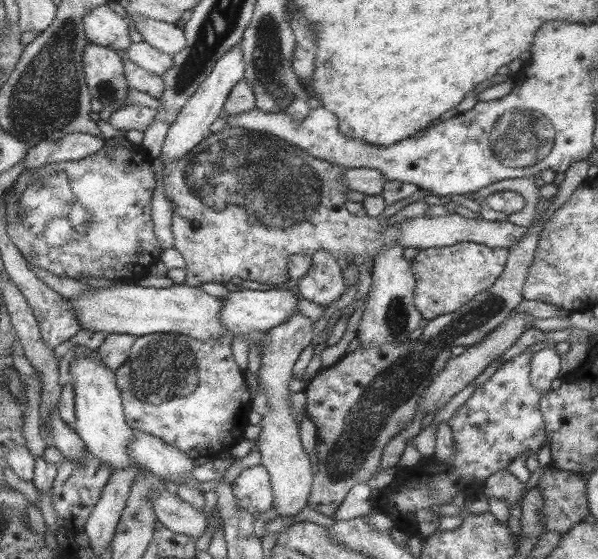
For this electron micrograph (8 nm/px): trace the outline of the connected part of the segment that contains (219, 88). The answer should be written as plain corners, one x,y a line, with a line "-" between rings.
241,43
232,49
229,49
217,62
212,74
208,76
208,80
201,84
200,88
188,100
188,104
182,108
180,116
176,122
170,126
168,136
162,148
162,155
159,159
163,162
166,160
179,160
183,158
194,146
200,143
209,135
209,127
220,117
224,110
224,104
228,99
228,94
232,88
244,78
246,60
244,59
244,50

